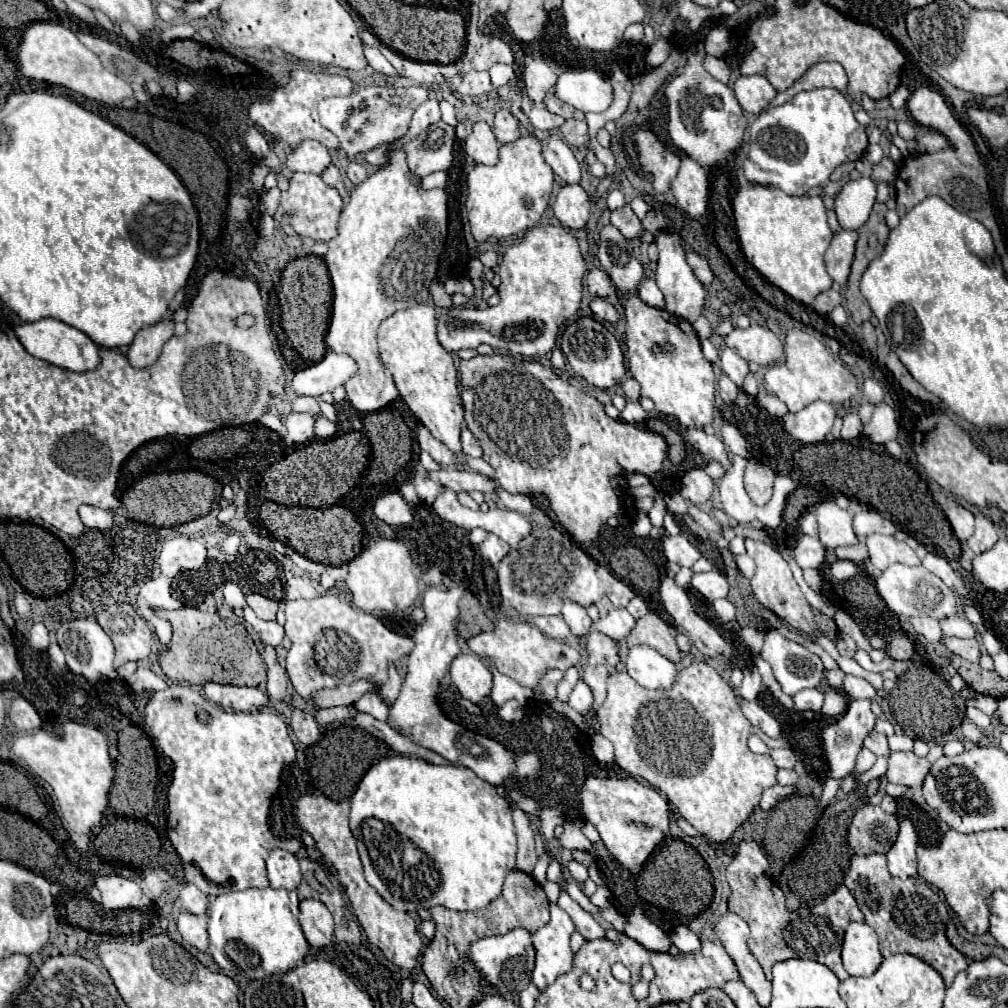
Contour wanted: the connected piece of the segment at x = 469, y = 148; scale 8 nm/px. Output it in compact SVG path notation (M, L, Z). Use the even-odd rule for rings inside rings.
M476 122L472 132L462 144L466 156L470 156L474 162L480 164L496 164L498 162L498 140L492 134L490 126L486 122Z

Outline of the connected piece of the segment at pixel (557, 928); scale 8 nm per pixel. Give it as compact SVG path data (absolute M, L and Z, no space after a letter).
M550 904L550 916L550 922L532 934L536 948L536 968L532 972L532 982L540 990L550 986L560 974L568 972L574 960L570 950L574 924L570 916L558 904Z

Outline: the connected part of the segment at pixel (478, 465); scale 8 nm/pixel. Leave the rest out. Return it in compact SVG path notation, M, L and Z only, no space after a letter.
M467 456L467 466L470 469L473 469L478 472L478 474L482 474L482 476L488 476L488 478L496 480L496 478L494 478L494 468L492 468L492 466L488 464L488 462L484 462L482 458L476 459Z

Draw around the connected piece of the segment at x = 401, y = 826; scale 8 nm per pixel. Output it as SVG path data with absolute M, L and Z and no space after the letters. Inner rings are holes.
M388 756L382 758L378 764L374 764L366 776L362 778L356 794L352 796L352 810L350 810L350 830L358 842L360 860L364 866L364 876L372 888L396 910L404 912L416 912L418 908L430 908L430 906L444 906L448 910L480 910L488 906L496 896L500 896L504 878L516 870L516 828L512 822L512 808L506 798L502 798L494 786L480 780L470 768L464 766L452 766L452 764L430 764L422 758L412 756ZM410 850L418 850L418 854L426 856L434 866L410 866Z

